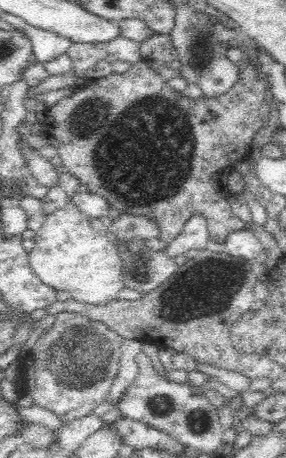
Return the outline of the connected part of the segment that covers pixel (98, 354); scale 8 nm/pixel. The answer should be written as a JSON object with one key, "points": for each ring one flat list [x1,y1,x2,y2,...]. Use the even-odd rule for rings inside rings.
{"points":[[67,311,55,315,49,334,39,338,28,355,33,359,33,364,29,370,25,370,27,389,23,393,31,395,35,400,35,405,55,413,65,426,73,420,90,416,102,402,107,402,120,367,122,339,101,322]]}

